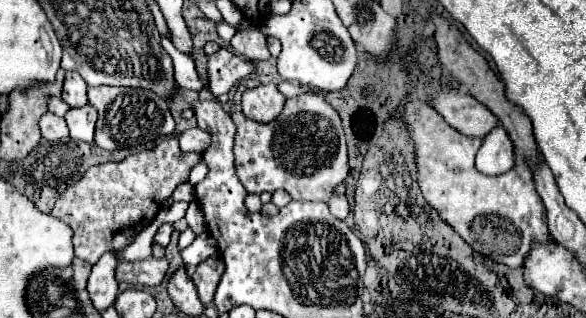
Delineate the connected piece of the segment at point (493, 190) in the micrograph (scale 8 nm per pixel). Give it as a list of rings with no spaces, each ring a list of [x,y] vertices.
[[[411,100],[403,106],[401,122],[411,132],[417,182],[427,204],[437,210],[441,220],[475,252],[509,268],[521,268],[529,254],[531,238],[543,242],[549,238],[547,212],[535,190],[531,170],[525,164],[515,164],[509,172],[499,176],[481,174],[473,164],[481,140],[447,126],[431,106],[419,100]]]

